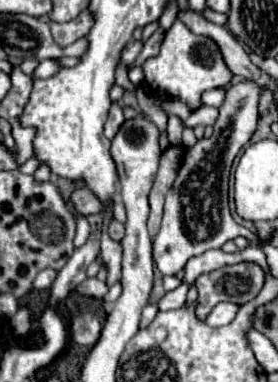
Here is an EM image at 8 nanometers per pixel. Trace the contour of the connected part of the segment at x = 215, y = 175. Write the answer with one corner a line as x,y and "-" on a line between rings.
238,83
226,89
226,101
220,107
220,117
214,125
210,139
198,141
186,151
176,181
166,195
164,219
158,235
154,237
154,261
164,275
178,275
188,259
202,255
208,249
220,249
226,241
244,235
258,245
258,235
234,223
228,209
228,173
238,151
250,141
256,131
258,101
262,91
254,83

